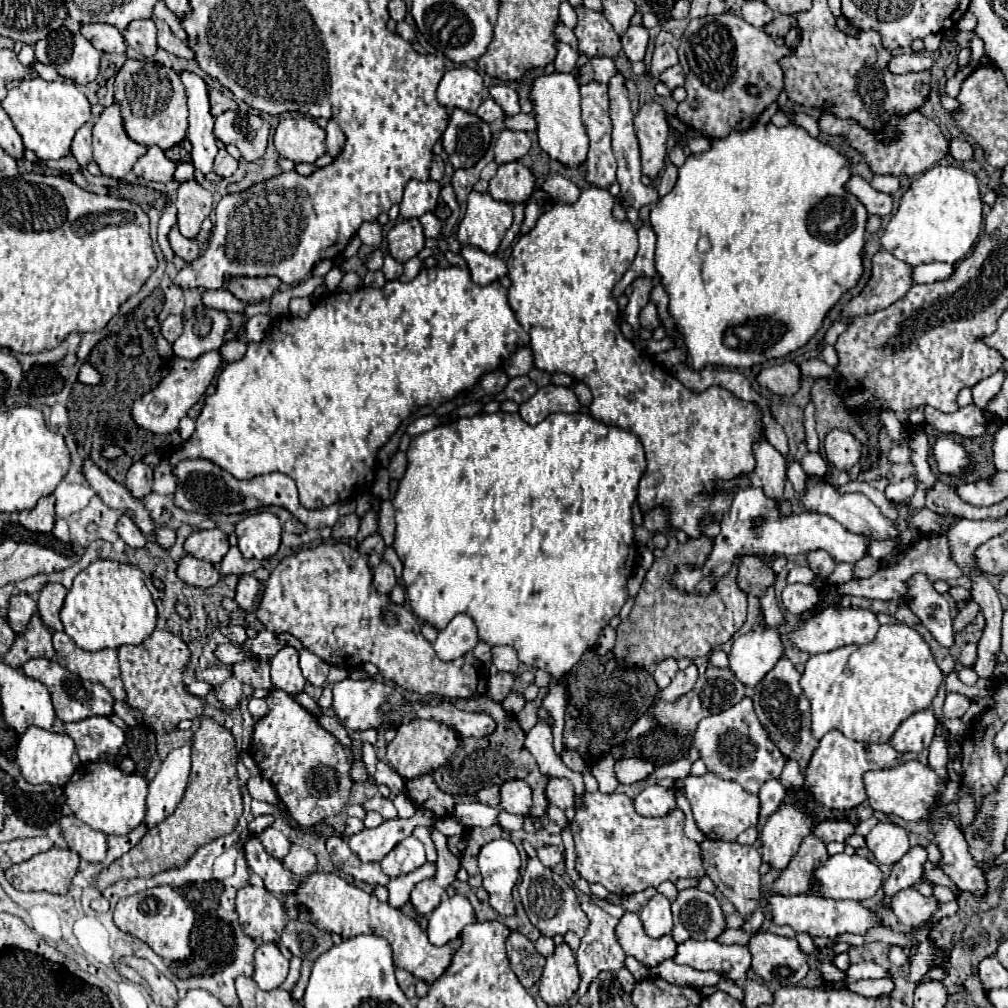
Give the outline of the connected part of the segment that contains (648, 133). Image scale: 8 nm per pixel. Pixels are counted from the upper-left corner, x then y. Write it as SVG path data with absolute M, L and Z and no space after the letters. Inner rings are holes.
M645 103L635 115L635 133L641 149L643 173L655 181L665 167L665 149L669 137L669 125L665 111L659 103Z

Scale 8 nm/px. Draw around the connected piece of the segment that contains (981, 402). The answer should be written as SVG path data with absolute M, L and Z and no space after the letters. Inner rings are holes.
M997 371L995 375L983 379L981 383L977 383L975 387L971 387L971 393L973 393L973 403L979 407L979 409L985 409L985 405L989 403L991 397L995 397L1003 385L1003 379L1005 379L1005 373L1003 371Z

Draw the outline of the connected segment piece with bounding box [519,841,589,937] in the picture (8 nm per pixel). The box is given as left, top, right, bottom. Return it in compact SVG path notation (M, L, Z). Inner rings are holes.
M523 841L523 849L527 851L527 869L525 869L525 873L521 877L521 883L519 883L519 895L521 895L521 903L523 903L523 907L525 907L531 923L545 937L565 935L569 931L573 931L579 937L583 937L585 931L587 931L587 927L589 927L589 919L583 913L573 887L567 885L561 875L557 875L555 871L551 871L549 867L545 867L539 861L539 857L535 855L535 849L527 841Z

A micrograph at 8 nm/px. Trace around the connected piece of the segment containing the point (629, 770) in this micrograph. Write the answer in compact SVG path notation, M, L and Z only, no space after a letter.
M639 757L633 759L621 759L615 763L615 779L623 785L629 783L637 783L641 779L645 779L649 773L653 773L655 763L643 763Z

